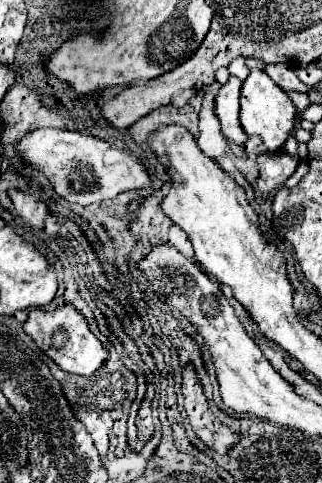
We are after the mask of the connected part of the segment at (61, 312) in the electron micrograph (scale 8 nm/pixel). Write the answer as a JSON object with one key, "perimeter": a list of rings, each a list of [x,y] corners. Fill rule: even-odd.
{"perimeter":[[[70,303],[56,307],[54,311],[32,309],[28,313],[28,321],[24,323],[24,331],[36,341],[36,345],[48,353],[48,357],[58,363],[64,371],[76,375],[92,375],[108,357],[108,351],[100,343],[100,339],[90,331],[86,317]]]}

